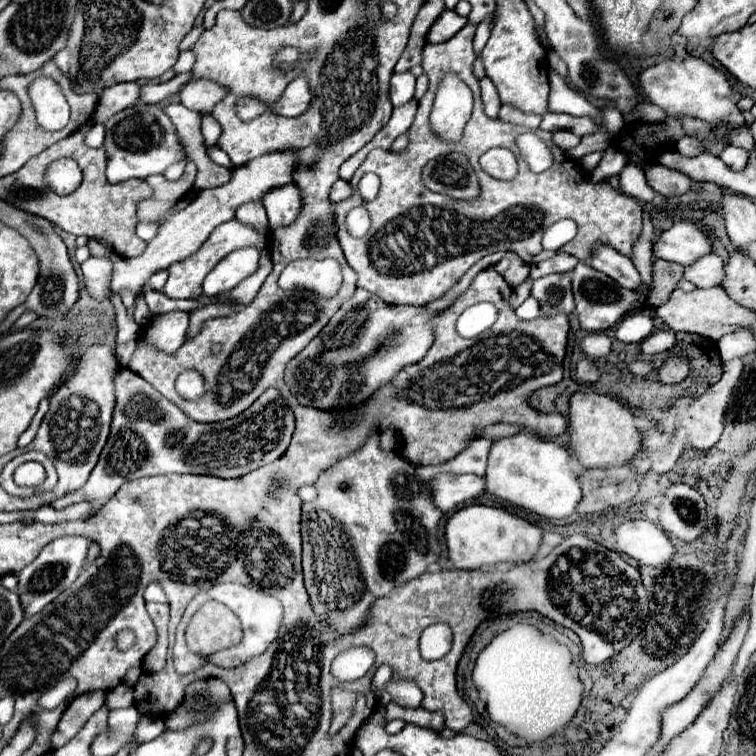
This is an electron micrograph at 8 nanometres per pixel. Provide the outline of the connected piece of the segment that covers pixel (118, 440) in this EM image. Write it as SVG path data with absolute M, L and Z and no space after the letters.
M124 367L114 371L114 389L116 407L100 461L86 485L54 501L54 509L66 509L74 503L88 501L92 505L90 517L94 517L96 511L102 509L102 505L114 497L114 493L124 483L146 475L198 473L216 477L242 477L278 459L286 451L294 431L294 415L278 389L268 389L252 403L252 409L246 409L238 417L220 423L192 421L174 403L150 387L150 383Z

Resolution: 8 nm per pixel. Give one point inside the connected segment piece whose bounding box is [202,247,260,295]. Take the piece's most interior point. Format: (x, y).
(239, 264)

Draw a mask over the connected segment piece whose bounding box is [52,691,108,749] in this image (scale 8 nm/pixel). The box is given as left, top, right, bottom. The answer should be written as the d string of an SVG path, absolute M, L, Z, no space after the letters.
M88 691L78 695L64 711L54 735L52 735L52 749L62 747L66 741L70 741L82 725L104 705L108 691Z

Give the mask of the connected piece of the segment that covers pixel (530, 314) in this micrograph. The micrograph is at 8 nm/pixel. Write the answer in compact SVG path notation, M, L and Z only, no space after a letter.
M530 295L530 297L516 309L516 315L518 315L520 319L536 319L536 317L540 315L540 311L538 311L538 301Z

